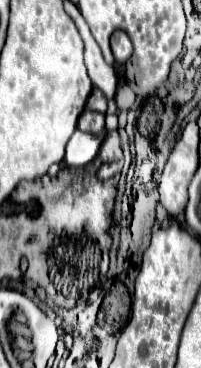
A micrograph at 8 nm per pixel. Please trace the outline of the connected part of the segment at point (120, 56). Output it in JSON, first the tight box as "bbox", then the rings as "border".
{"bbox":[110,31,132,63],"border":[[[114,31],[112,33],[112,39],[110,39],[110,45],[112,45],[112,53],[114,53],[114,59],[116,63],[126,63],[132,55],[132,43],[128,39],[128,35],[124,31]]]}

